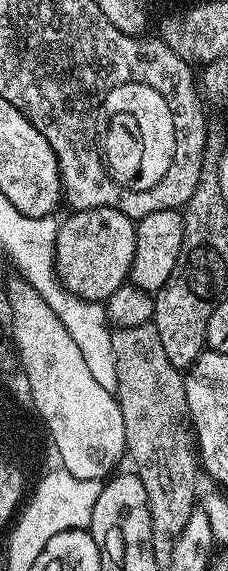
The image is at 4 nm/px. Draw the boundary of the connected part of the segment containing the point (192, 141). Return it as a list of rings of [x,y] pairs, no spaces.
[[[206,107],[189,109],[180,117],[173,116],[175,130],[175,152],[173,162],[165,176],[148,190],[132,192],[127,201],[121,204],[127,215],[136,220],[151,212],[161,212],[182,209],[189,202],[196,185],[199,184],[199,176],[202,175],[202,166],[205,163],[206,136],[209,131],[207,124]]]

